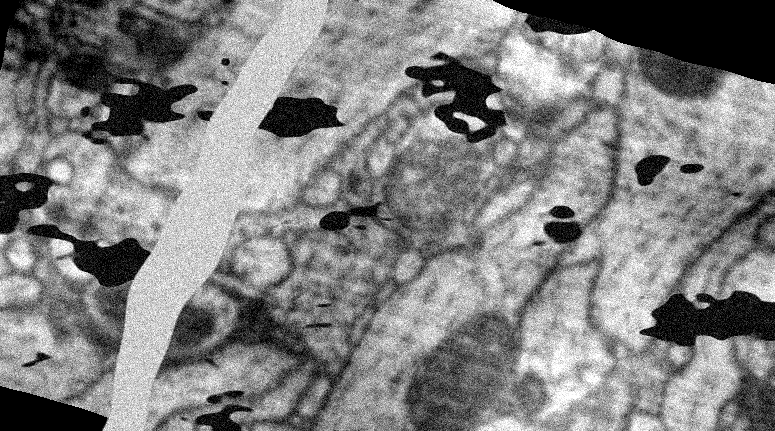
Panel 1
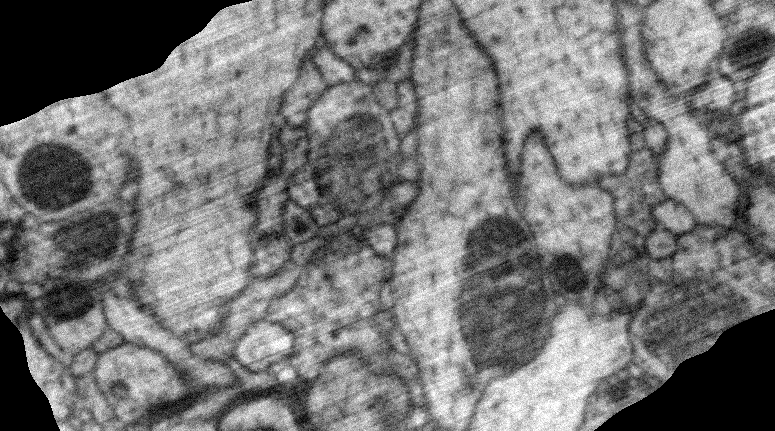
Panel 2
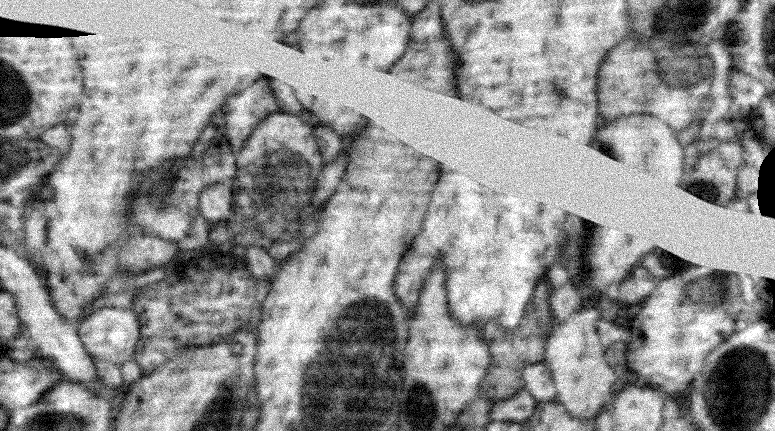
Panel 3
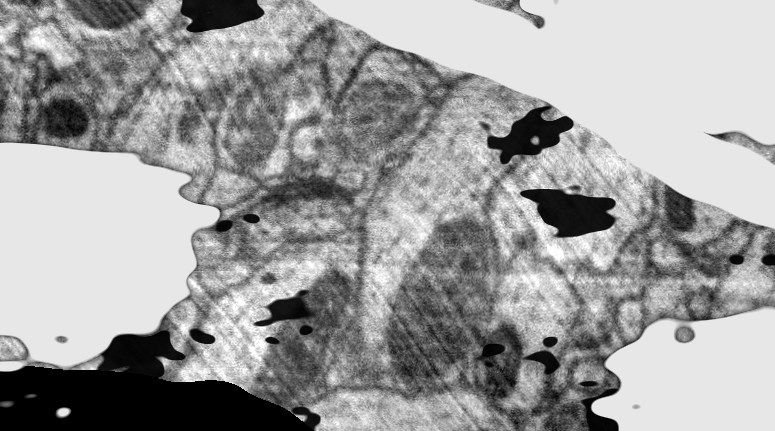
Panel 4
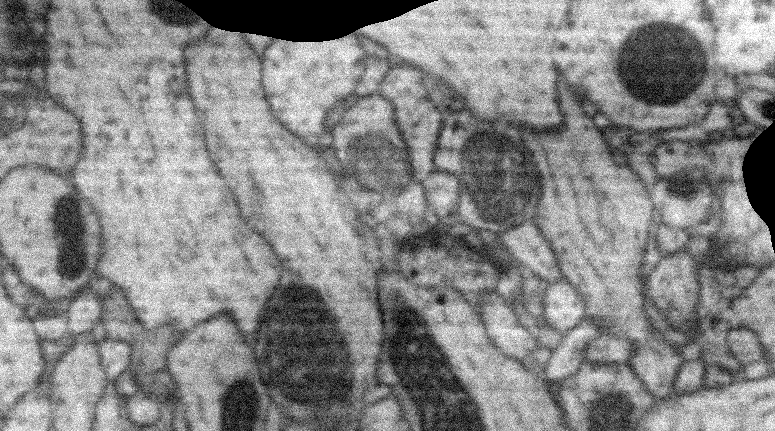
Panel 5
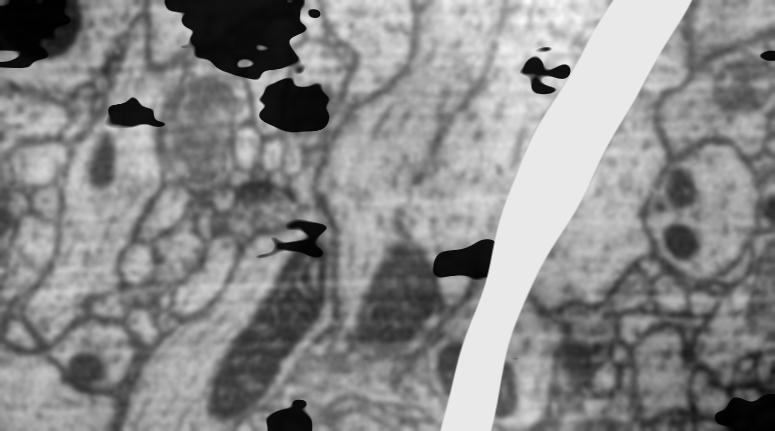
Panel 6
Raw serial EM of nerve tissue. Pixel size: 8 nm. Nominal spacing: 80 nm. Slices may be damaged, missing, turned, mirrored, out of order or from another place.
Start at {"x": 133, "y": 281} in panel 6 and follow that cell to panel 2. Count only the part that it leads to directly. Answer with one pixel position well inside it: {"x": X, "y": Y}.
{"x": 266, "y": 347}

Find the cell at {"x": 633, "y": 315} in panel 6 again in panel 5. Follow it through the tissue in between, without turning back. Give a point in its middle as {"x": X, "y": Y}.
{"x": 114, "y": 356}

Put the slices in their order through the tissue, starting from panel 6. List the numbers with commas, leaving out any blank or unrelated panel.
6, 5, 4, 3, 2, 1

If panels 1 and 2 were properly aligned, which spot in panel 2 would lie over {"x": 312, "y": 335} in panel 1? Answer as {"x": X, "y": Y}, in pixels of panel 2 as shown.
{"x": 360, "y": 368}

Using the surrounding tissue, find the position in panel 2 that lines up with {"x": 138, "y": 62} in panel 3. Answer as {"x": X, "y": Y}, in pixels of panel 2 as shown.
{"x": 179, "y": 87}

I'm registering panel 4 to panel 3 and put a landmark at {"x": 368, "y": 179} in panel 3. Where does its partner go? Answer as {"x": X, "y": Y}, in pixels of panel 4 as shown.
{"x": 474, "y": 107}

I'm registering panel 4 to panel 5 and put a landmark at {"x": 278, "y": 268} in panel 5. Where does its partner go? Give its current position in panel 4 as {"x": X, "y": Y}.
{"x": 480, "y": 203}

